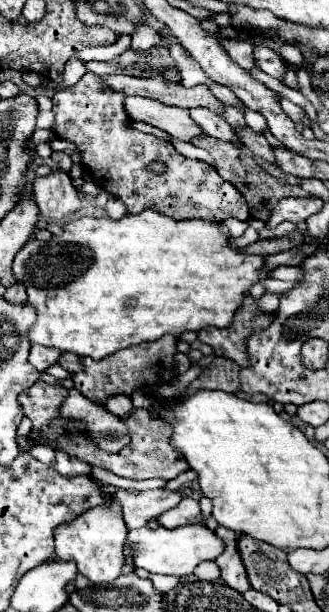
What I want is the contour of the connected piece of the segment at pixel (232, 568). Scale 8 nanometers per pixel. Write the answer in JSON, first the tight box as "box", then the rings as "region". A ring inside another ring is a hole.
{"box":[215,526,251,592],"region":[[[217,526],[215,532],[219,534],[219,538],[225,544],[225,552],[215,560],[217,566],[221,568],[221,578],[233,590],[245,592],[247,588],[251,588],[251,584],[249,584],[249,578],[247,578],[243,560],[239,556],[239,548],[237,548],[239,534],[237,532],[231,532],[229,528],[223,528],[223,526]]]}

